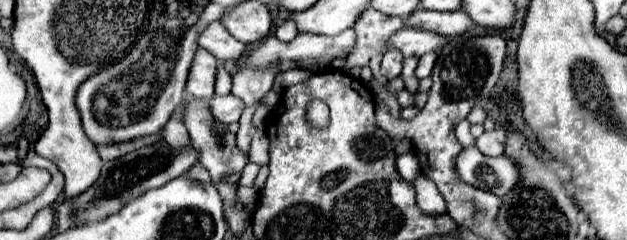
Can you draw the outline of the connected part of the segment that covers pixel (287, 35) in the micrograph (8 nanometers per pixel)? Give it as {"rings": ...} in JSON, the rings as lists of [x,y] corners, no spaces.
{"rings":[[[287,20],[287,22],[283,22],[283,24],[275,30],[275,36],[277,36],[279,40],[283,40],[283,42],[291,42],[291,40],[297,36],[297,28],[295,28],[295,24],[293,24],[291,20]]]}

